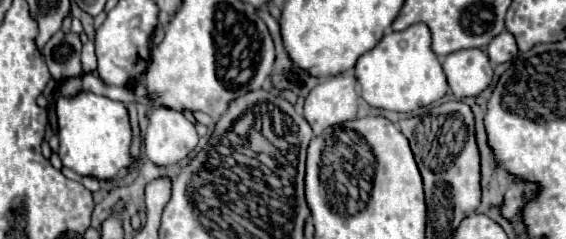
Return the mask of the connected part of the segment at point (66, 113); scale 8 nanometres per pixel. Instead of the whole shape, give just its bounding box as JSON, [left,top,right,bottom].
[55,90,133,180]

